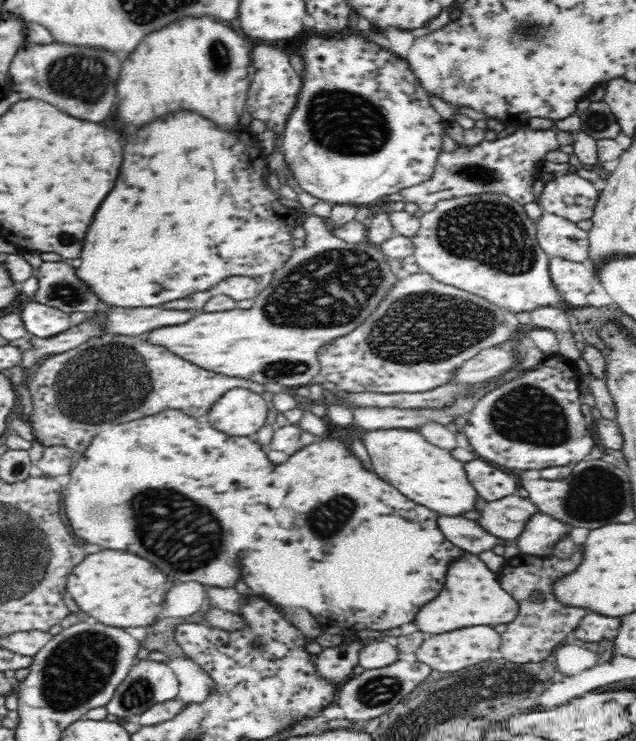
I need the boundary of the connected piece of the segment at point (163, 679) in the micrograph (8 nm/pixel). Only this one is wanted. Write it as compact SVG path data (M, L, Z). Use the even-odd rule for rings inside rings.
M142 659L137 660L135 664L136 666L130 670L126 680L116 687L112 701L105 706L108 713L118 718L134 720L136 716L142 714L145 710L156 704L173 700L179 694L177 675L168 663Z

